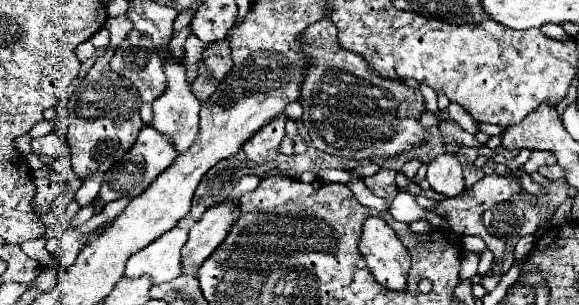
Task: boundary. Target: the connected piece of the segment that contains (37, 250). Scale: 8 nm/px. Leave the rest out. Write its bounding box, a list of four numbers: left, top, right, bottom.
[20,239,59,267]

